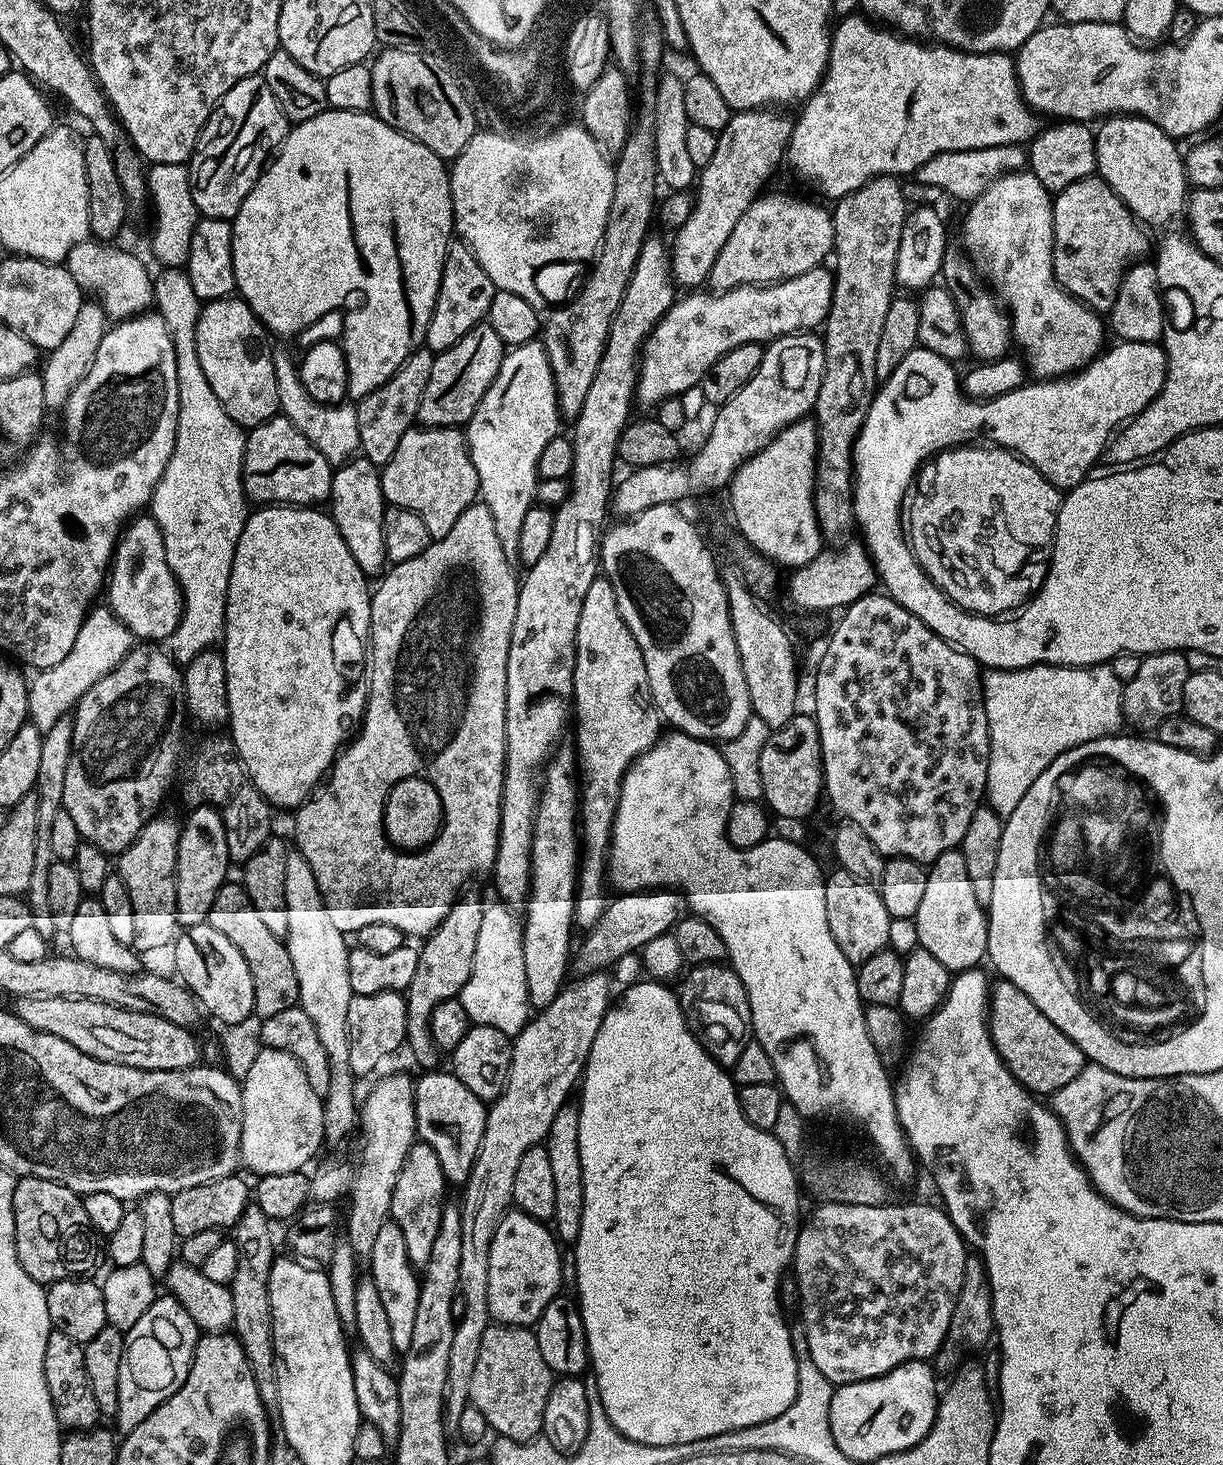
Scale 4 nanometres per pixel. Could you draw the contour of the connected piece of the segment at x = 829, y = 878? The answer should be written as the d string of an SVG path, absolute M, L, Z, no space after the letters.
M837 867L836 872L828 872L822 887L826 890L826 922L830 922L830 934L834 934L834 942L838 942L838 950L846 954L852 965L858 966L866 962L866 958L878 954L888 947L890 938L890 922L892 915L886 910L886 902L882 902L879 891L864 880L854 878L846 869Z

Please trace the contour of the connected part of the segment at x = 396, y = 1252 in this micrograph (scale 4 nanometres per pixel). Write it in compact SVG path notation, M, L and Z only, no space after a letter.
M391 1222L378 1230L378 1239L374 1242L374 1250L370 1257L372 1269L370 1275L374 1286L378 1286L378 1294L382 1298L382 1306L386 1310L394 1346L397 1353L410 1350L410 1338L414 1335L414 1317L418 1311L418 1294L420 1293L420 1276L413 1268L406 1254L406 1242L402 1239L402 1230Z

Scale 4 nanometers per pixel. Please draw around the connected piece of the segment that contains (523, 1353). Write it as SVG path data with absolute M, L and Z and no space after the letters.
M489 1323L486 1334L482 1334L468 1399L471 1407L482 1410L482 1418L486 1418L489 1429L497 1437L523 1444L537 1439L544 1430L542 1414L553 1383L554 1373L538 1351L538 1338L531 1327Z

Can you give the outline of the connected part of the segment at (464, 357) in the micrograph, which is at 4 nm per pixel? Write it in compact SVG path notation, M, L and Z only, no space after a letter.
M487 322L475 324L467 334L458 338L458 342L454 342L454 346L450 346L436 356L434 370L430 370L426 390L422 390L422 398L418 402L417 421L426 428L455 428L467 425L474 410L478 410L478 402L482 402L482 394L486 394L490 382L494 382L498 374L498 366L502 366L505 351L506 345L494 330L494 326Z

